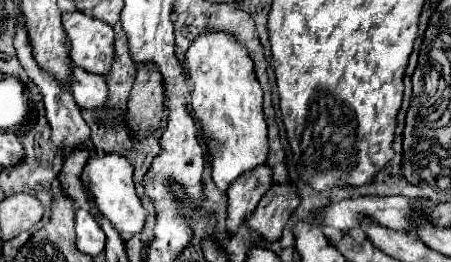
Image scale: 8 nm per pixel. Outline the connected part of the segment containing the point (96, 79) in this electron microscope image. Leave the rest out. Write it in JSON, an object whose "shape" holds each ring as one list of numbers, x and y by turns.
{"shape":[[78,66,72,68,72,96,84,110,102,110,108,102,106,80]]}

